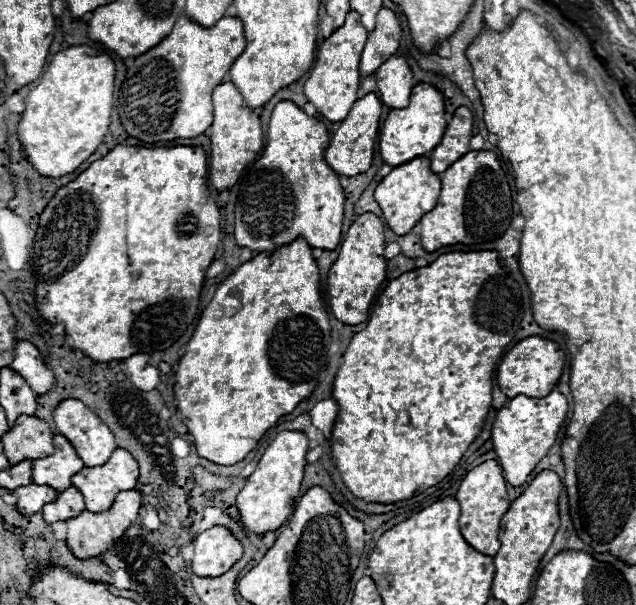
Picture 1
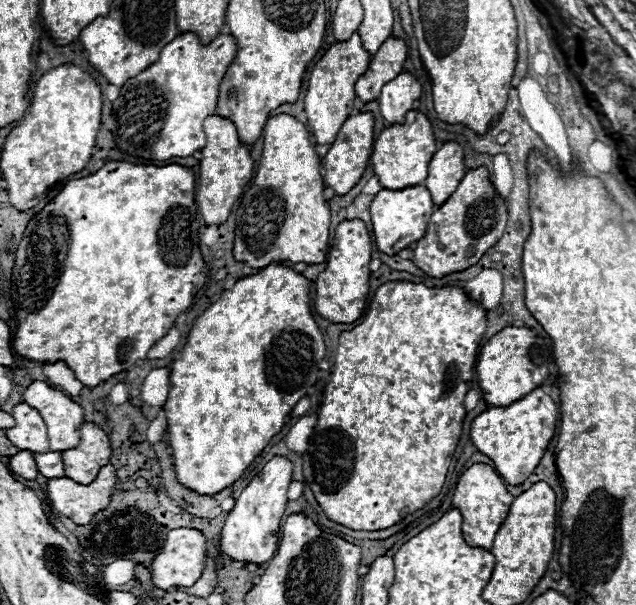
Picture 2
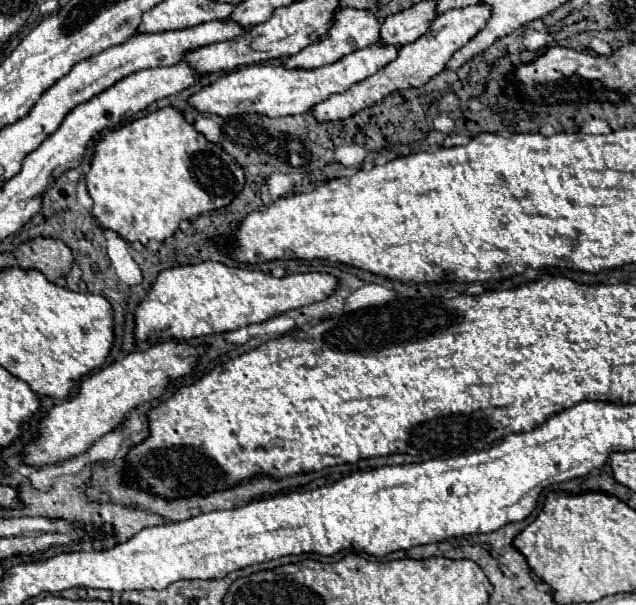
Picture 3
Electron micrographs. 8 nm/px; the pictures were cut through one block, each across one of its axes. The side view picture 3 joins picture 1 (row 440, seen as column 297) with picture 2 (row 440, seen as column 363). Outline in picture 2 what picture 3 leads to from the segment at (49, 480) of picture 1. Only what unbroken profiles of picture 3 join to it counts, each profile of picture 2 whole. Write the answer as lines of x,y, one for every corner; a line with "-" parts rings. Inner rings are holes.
22,402
22,404
14,406
12,416
16,420
16,426
6,430
8,440
12,440
12,444
16,444
18,450
48,452
46,424
44,424
40,412

